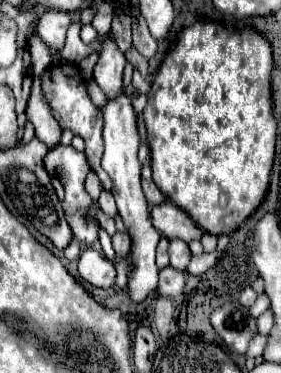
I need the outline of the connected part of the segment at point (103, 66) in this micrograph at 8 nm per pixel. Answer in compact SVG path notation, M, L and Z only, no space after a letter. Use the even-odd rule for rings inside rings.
M105 35L103 39L105 47L95 65L95 81L107 97L117 97L117 93L123 91L123 67L127 61L125 55L117 49L111 35Z

